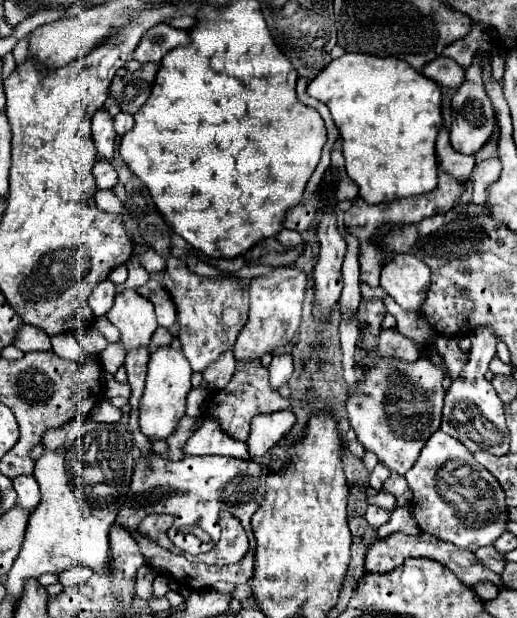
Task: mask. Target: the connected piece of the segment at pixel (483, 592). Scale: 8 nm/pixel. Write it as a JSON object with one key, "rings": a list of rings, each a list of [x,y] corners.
{"rings":[[[479,582],[475,585],[475,592],[484,601],[496,598],[499,588],[491,582]]]}

